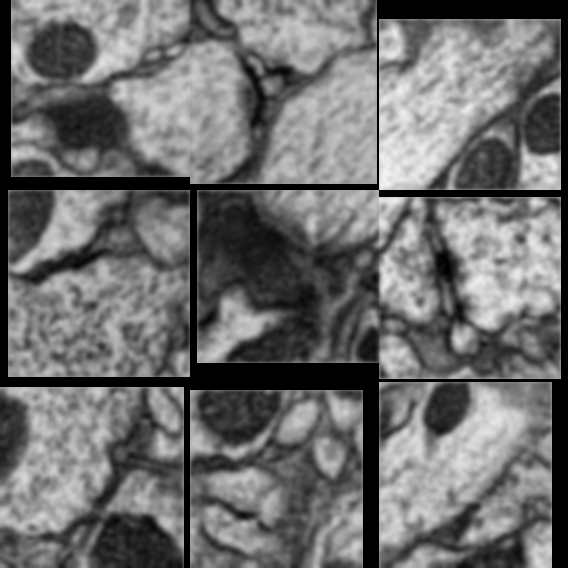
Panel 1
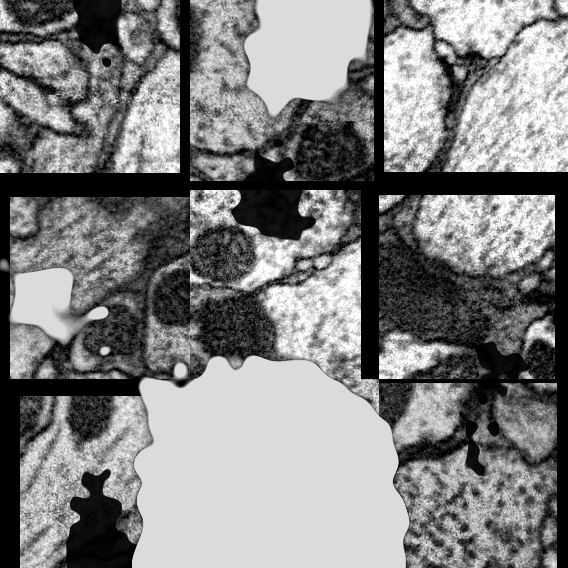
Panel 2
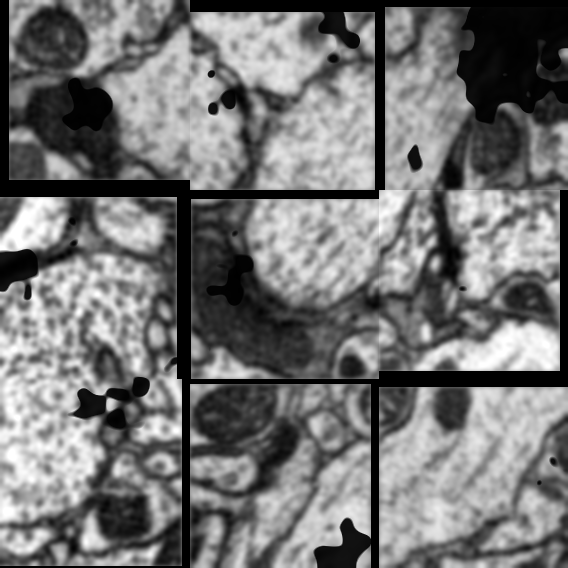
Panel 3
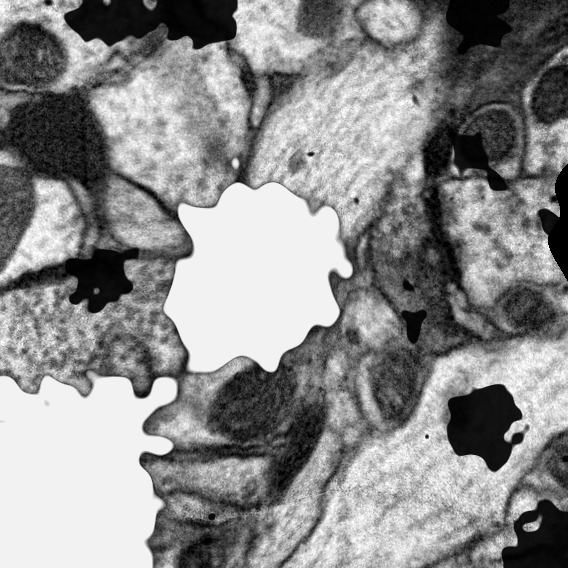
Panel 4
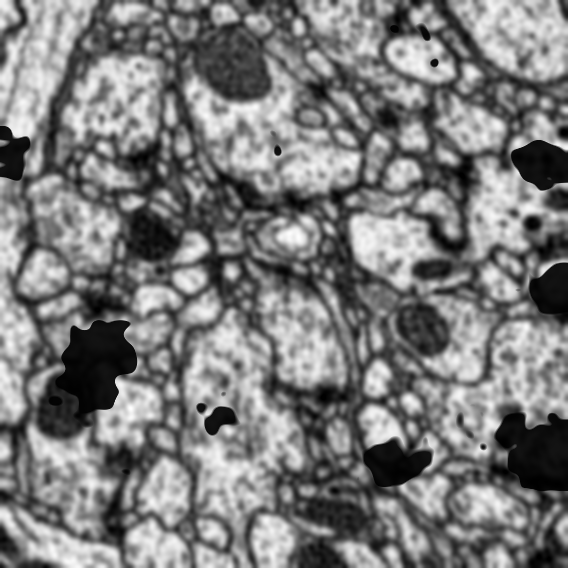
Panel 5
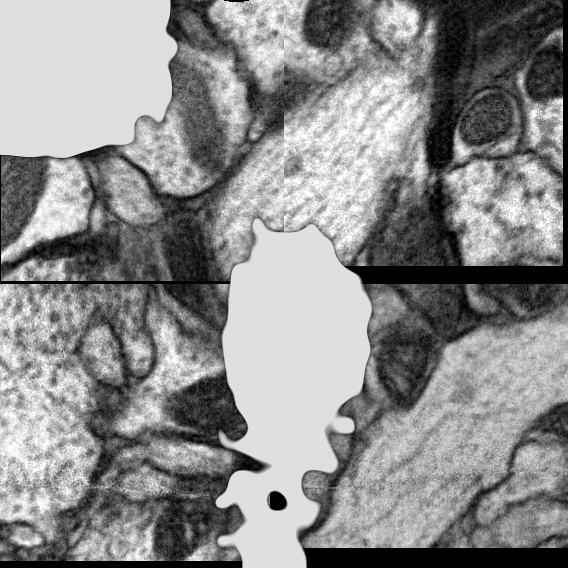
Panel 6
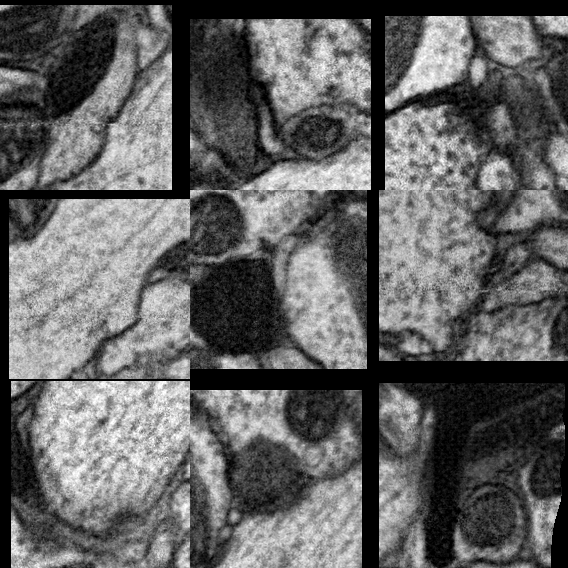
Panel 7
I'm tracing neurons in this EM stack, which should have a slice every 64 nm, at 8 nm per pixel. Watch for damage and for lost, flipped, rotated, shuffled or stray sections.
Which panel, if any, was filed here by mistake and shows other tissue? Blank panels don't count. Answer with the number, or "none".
5

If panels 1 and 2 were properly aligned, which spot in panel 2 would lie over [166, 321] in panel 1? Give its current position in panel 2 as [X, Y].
[539, 527]

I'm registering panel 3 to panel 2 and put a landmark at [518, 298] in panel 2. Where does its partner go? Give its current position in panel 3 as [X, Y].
[341, 321]

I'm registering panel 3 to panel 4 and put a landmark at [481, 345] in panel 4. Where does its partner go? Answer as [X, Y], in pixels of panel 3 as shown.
[466, 329]

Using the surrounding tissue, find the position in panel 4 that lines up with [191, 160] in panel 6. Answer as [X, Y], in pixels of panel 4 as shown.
[202, 169]

